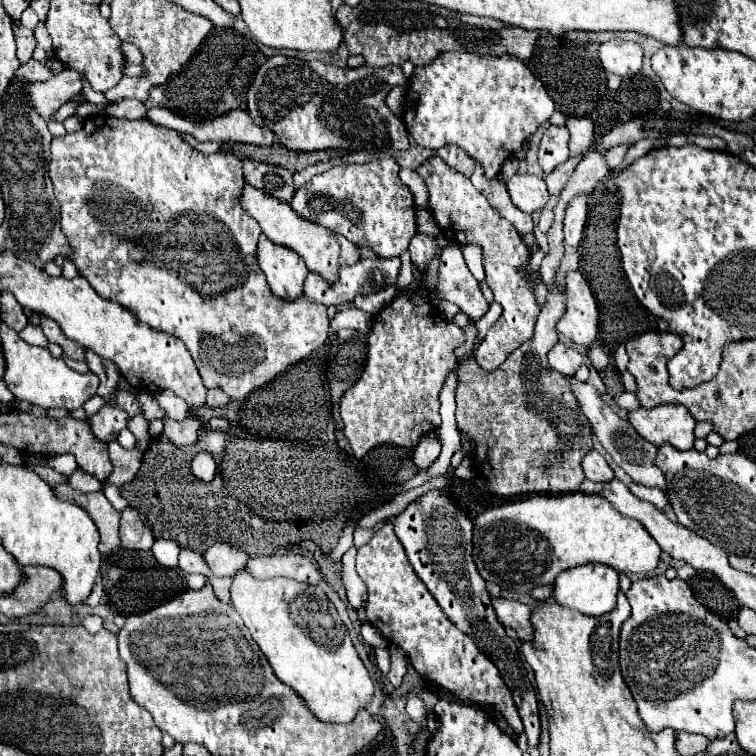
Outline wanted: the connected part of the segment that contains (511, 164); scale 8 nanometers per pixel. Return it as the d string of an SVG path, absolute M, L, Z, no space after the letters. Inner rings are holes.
M513 155L513 157L509 157L507 161L505 161L505 165L503 165L503 169L501 169L501 173L497 175L501 181L509 181L515 173L517 173L517 169L519 169L519 159Z

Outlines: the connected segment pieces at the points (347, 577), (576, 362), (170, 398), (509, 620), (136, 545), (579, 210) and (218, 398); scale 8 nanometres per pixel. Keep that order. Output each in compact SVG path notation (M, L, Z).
M351 547L343 557L343 583L345 583L347 599L349 599L351 607L359 609L367 601L367 589L365 589L365 583L361 581L361 577L355 571L355 553L357 553L357 549Z
M557 343L551 351L549 351L549 365L551 369L563 373L563 375L573 375L581 365L583 365L583 355L573 349L573 347L567 347L563 343Z
M157 391L155 401L159 403L159 407L161 407L161 411L165 413L167 419L173 419L173 421L181 419L183 421L187 417L187 403L183 399L179 399L175 393Z
M493 599L493 609L499 617L499 621L505 627L511 627L517 631L517 637L521 641L531 641L533 639L533 625L531 625L531 609L519 601L511 599Z
M125 507L121 511L121 521L119 521L119 537L121 545L125 549L135 549L135 551L147 551L153 545L153 535L149 525L145 525L145 517L139 515L139 511Z
M577 195L569 207L567 207L567 217L565 217L565 245L571 245L575 249L579 249L581 239L585 235L585 225L587 225L587 213L589 213L589 205L587 205L587 195Z
M211 389L209 393L207 393L207 405L209 407L221 407L221 405L225 405L229 401L229 397L221 391L221 389Z

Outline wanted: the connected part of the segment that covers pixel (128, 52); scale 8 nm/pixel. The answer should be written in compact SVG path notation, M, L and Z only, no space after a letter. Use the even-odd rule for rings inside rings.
M121 43L121 53L125 55L125 59L127 59L129 63L141 65L141 61L143 61L141 51L139 51L139 49L137 49L133 43Z

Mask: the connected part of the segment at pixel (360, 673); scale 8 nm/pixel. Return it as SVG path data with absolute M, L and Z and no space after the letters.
M241 571L231 585L231 603L265 653L275 677L291 687L315 717L327 723L351 723L369 705L375 685L351 643L345 623L321 587L283 577L259 581Z

